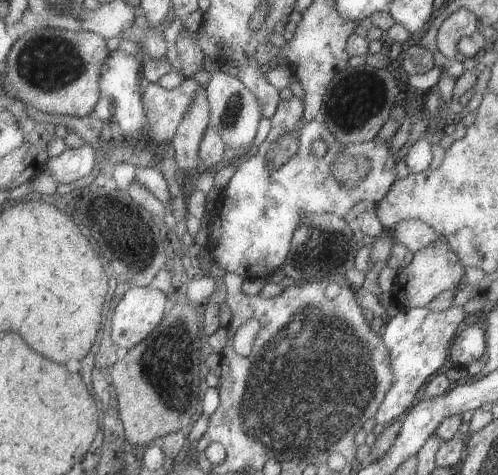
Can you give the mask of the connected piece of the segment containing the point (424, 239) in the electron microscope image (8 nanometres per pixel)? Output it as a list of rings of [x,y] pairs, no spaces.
[[[417,219],[396,222],[388,231],[391,232],[395,242],[400,242],[412,253],[421,250],[438,237],[429,225]]]

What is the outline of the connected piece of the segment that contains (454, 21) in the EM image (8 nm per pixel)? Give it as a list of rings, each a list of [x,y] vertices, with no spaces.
[[[467,9],[456,10],[450,14],[440,25],[436,32],[437,50],[448,58],[456,53],[456,43],[463,36],[471,36],[477,28],[477,19]]]

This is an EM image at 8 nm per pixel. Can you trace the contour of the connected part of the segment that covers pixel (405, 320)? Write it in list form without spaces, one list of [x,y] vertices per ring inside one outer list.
[[[452,306],[438,313],[427,307],[410,309],[402,307],[394,317],[385,320],[379,334],[390,354],[390,367],[394,374],[394,381],[377,407],[377,412],[374,414],[376,423],[387,425],[399,414],[404,414],[403,412],[413,404],[413,396],[417,394],[425,378],[447,367],[450,346],[462,326],[461,320],[464,317],[461,306]]]

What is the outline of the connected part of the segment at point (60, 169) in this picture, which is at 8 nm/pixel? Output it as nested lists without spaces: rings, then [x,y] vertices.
[[[89,144],[69,148],[59,156],[50,158],[46,171],[51,173],[57,183],[75,182],[79,178],[89,179],[89,172],[95,162],[94,156],[95,150]]]

